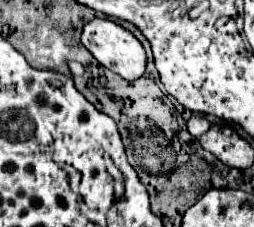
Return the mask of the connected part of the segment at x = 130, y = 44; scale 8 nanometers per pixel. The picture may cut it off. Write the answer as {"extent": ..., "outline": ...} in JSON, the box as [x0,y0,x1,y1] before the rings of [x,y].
{"extent":[82,19,146,81],"outline":[[[92,19],[84,25],[82,33],[82,45],[96,57],[100,65],[106,69],[118,73],[126,81],[134,81],[144,75],[146,71],[146,51],[142,43],[132,35],[132,31],[124,29],[120,23],[114,23],[110,19]]]}

